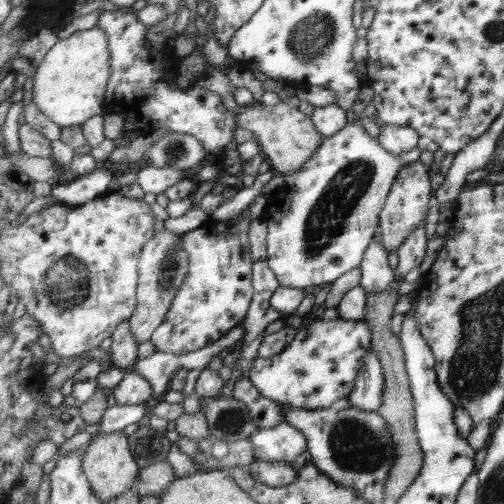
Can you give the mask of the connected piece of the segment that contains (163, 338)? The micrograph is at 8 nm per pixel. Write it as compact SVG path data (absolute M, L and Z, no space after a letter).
M242 212L229 220L216 220L211 216L198 230L183 236L182 244L189 252L191 269L174 299L165 324L154 333L152 341L160 351L183 355L202 350L224 338L233 328L244 324L253 298L253 257L248 239L250 223Z

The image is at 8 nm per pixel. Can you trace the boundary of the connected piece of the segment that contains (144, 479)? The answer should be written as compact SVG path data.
M165 461L142 470L135 489L142 500L162 497L177 480L176 469L170 462Z

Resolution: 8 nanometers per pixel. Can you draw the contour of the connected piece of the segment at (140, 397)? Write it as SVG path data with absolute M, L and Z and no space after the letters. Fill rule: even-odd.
M136 370L131 373L128 372L122 384L117 386L113 392L113 395L120 405L144 404L148 402L153 394L154 387L152 382Z

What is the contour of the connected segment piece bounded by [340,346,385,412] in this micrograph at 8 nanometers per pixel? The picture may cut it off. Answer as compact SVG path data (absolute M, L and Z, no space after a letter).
M371 348L365 358L364 368L360 370L352 393L344 398L342 407L355 406L362 410L377 412L384 401L385 375L381 359L376 351Z

